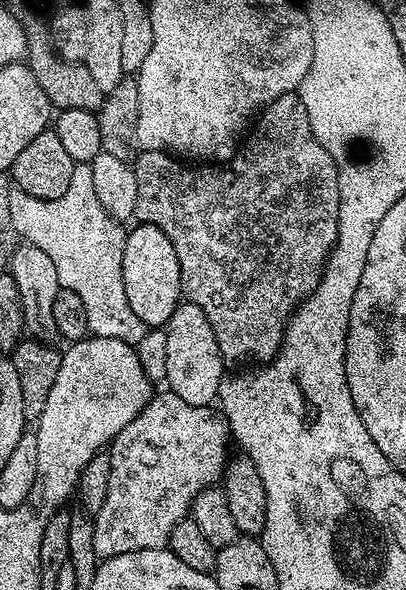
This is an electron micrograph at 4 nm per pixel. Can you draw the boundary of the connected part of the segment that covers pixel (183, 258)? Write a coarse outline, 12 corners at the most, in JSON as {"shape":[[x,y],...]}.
{"shape":[[298,93],[222,164],[139,150],[224,363],[279,353],[337,240]]}

